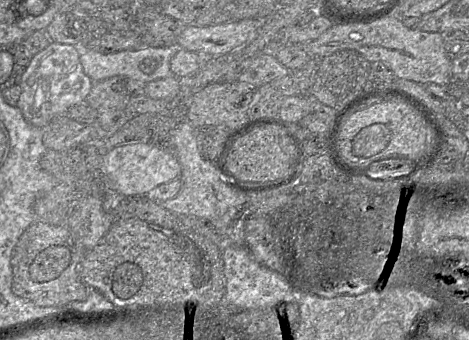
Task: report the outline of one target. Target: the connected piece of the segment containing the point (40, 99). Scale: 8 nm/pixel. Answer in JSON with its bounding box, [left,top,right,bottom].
[18,42,93,128]

